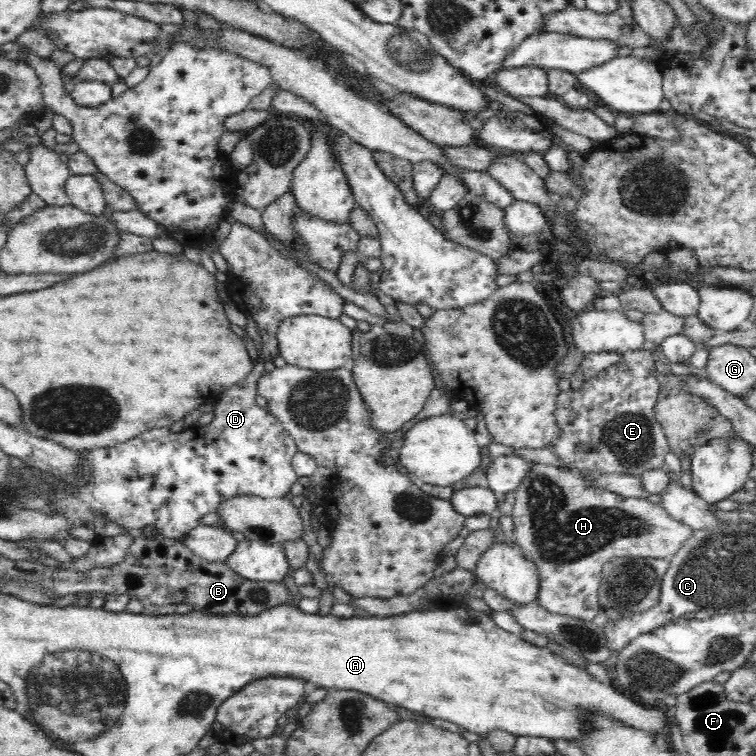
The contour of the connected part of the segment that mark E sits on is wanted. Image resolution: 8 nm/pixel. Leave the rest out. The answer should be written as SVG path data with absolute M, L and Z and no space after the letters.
M645 349L626 352L620 356L620 362L618 362L618 364L612 364L612 366L605 368L596 376L590 378L584 377L582 387L579 390L569 389L560 391L556 395L557 405L555 410L555 421L561 431L560 434L545 447L551 450L567 468L579 470L579 472L583 472L583 474L627 474L628 476L640 477L646 470L661 468L662 464L664 464L664 457L670 450L665 432L655 417L655 406L657 398L659 397L659 389L661 388L660 383L658 383L658 380L654 377L654 371L657 371L654 367L656 359L658 358L654 353Z

